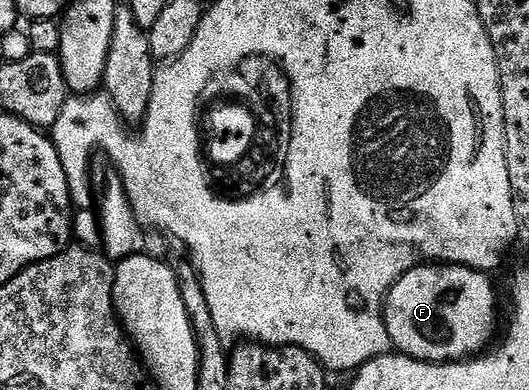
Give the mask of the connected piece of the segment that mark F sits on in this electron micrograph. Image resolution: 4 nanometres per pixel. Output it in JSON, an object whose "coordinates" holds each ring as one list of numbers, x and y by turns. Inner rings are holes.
{"coordinates":[[423,265,404,273,387,293,384,308,393,350,422,363,457,363,481,356,495,342,494,330,498,327,498,295,490,278,487,272,453,265]]}

